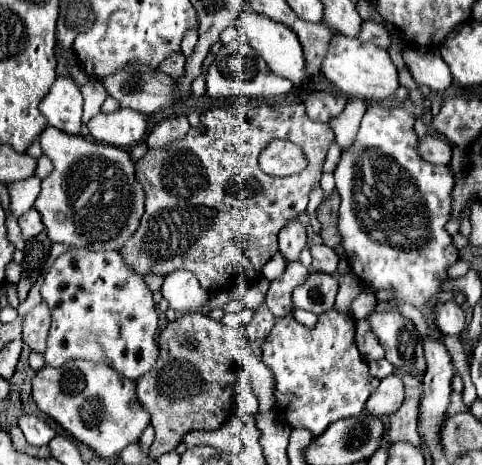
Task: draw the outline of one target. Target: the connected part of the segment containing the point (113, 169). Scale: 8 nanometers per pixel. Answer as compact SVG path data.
M52 125L42 131L40 145L54 163L54 171L42 179L42 191L34 203L48 237L70 247L118 251L138 229L144 213L144 193L134 177L130 155L124 149L92 143L80 135L70 137Z

